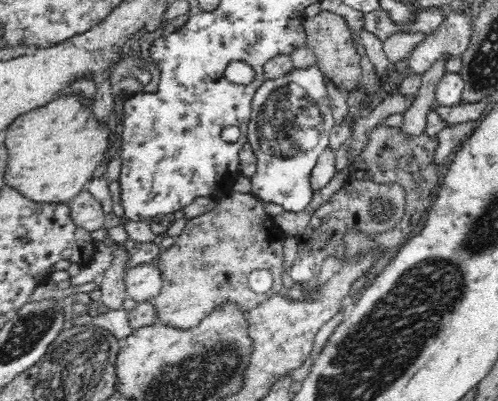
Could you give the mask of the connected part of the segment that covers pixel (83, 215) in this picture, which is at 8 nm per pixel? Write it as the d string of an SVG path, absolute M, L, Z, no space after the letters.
M82 190L68 204L70 206L70 218L74 220L76 225L88 231L103 227L106 213L102 210L102 202L96 200L90 191Z

